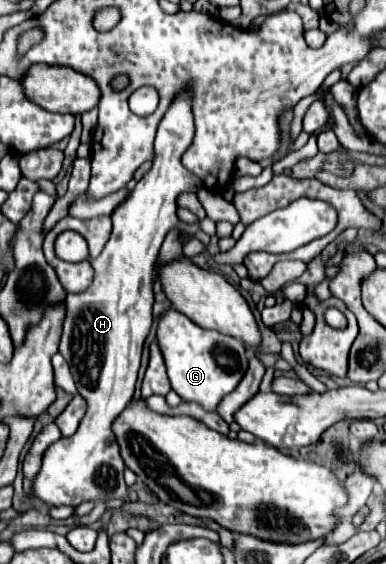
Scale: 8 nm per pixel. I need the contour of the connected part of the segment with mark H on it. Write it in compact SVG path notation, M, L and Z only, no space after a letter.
M181 91L171 101L157 127L153 167L135 185L125 203L113 211L111 239L101 255L91 261L95 269L93 283L83 293L66 295L67 317L59 353L67 359L77 391L87 401L87 413L75 435L61 437L49 445L43 455L43 465L31 483L31 495L49 507L77 507L83 501L127 497L127 485L123 481L125 463L119 455L111 423L131 401L135 391L141 349L153 323L151 287L161 243L173 227L191 235L199 229L199 225L185 225L175 213L177 195L185 191L197 193L201 189L201 181L181 165L181 155L189 149L195 135L191 105L191 91Z

